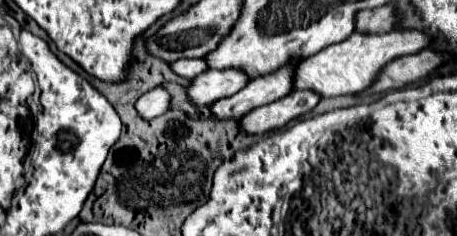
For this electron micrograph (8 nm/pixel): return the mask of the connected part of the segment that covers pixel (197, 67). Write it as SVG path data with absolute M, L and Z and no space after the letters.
M181 59L181 61L171 63L171 69L173 69L179 77L193 79L193 77L197 77L199 73L203 73L203 71L207 69L207 65L205 65L203 59Z

